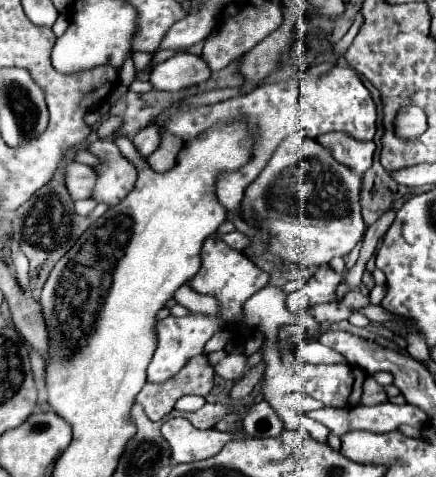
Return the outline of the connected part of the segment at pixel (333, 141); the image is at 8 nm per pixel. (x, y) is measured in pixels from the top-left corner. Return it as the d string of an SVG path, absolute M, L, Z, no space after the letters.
M339 132L321 134L315 140L331 154L337 154L335 158L341 164L345 164L347 168L355 170L357 174L363 174L371 168L371 160L373 160L373 152L375 152L373 142L359 142L347 134L339 134Z

